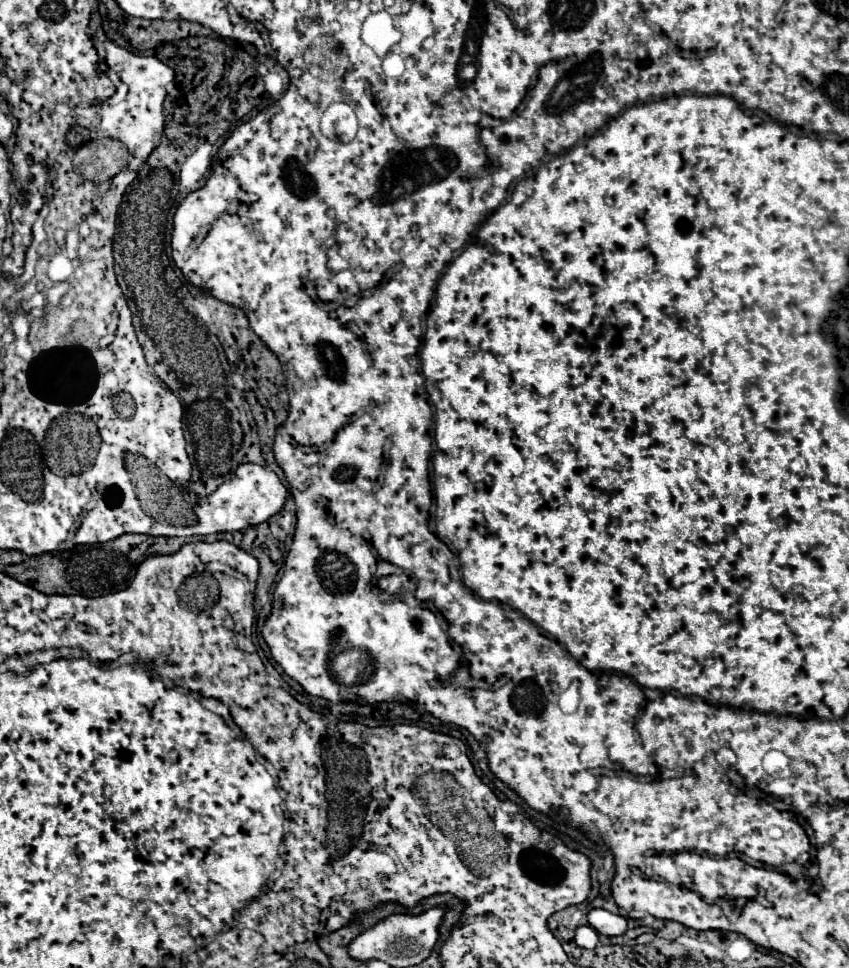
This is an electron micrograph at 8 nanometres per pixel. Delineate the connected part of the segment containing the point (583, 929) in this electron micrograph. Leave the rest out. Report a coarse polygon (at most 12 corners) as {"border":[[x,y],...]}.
{"border":[[579,926],[575,944],[597,948],[599,936],[591,926]]}

